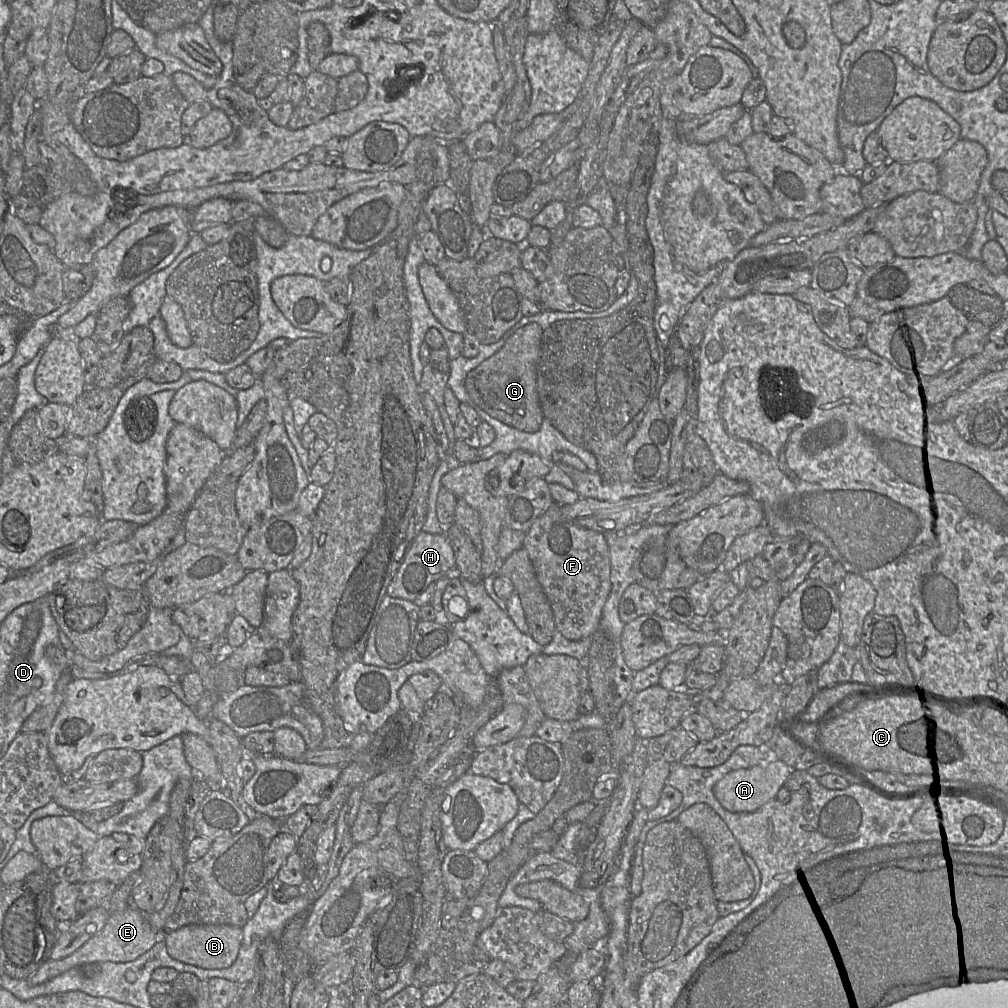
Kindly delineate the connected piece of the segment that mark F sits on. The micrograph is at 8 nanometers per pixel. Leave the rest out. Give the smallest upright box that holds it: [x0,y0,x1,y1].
[523,502,611,641]

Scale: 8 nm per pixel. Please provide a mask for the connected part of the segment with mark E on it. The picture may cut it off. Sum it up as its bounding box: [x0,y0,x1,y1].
[27,907,158,985]

